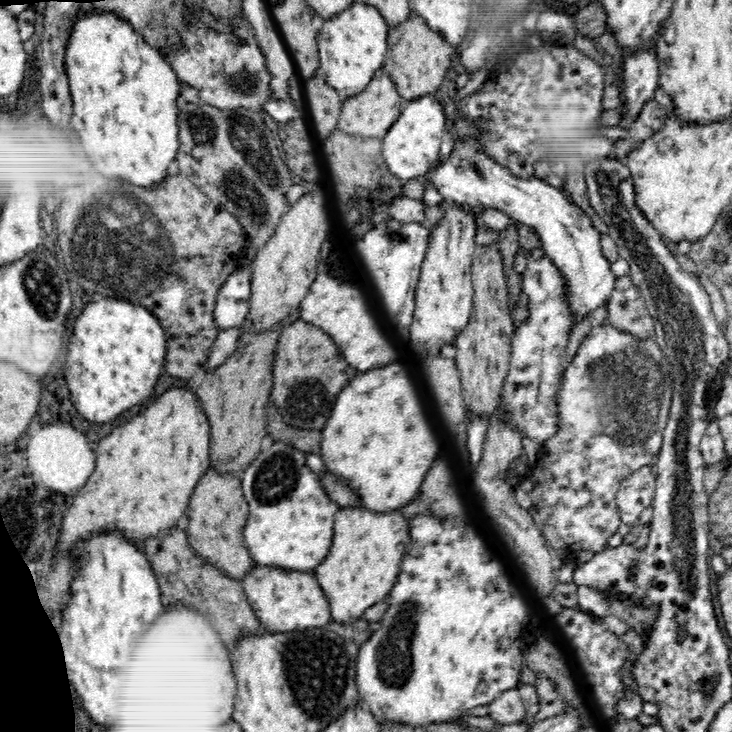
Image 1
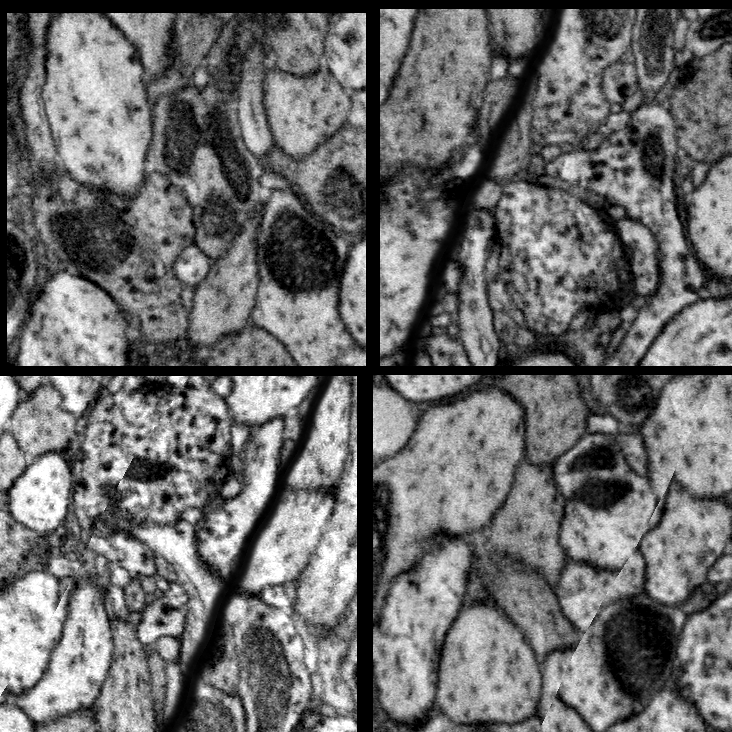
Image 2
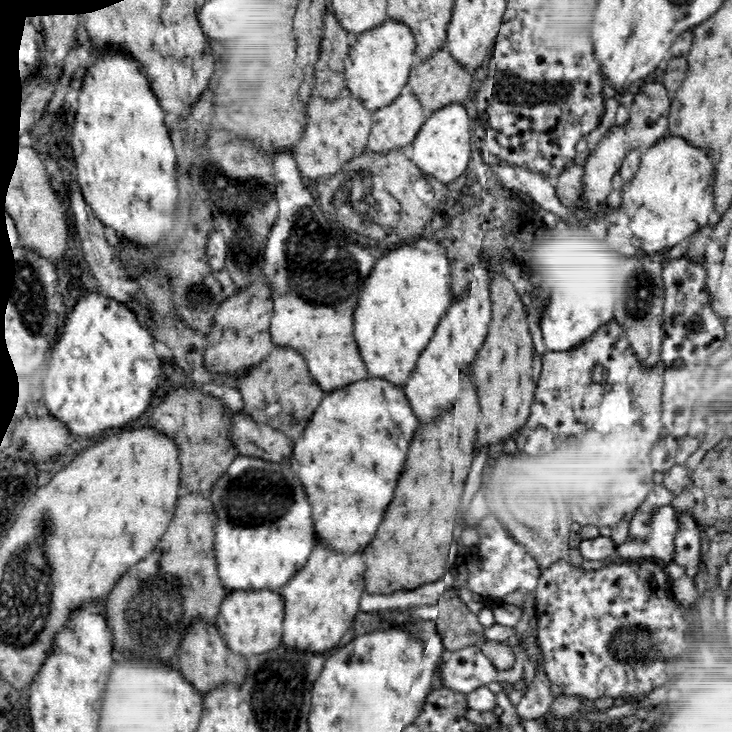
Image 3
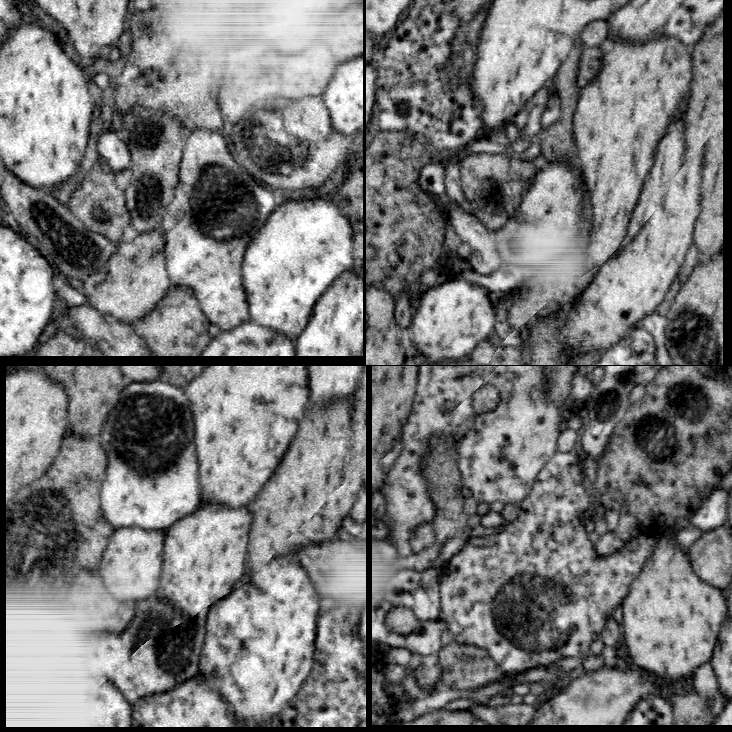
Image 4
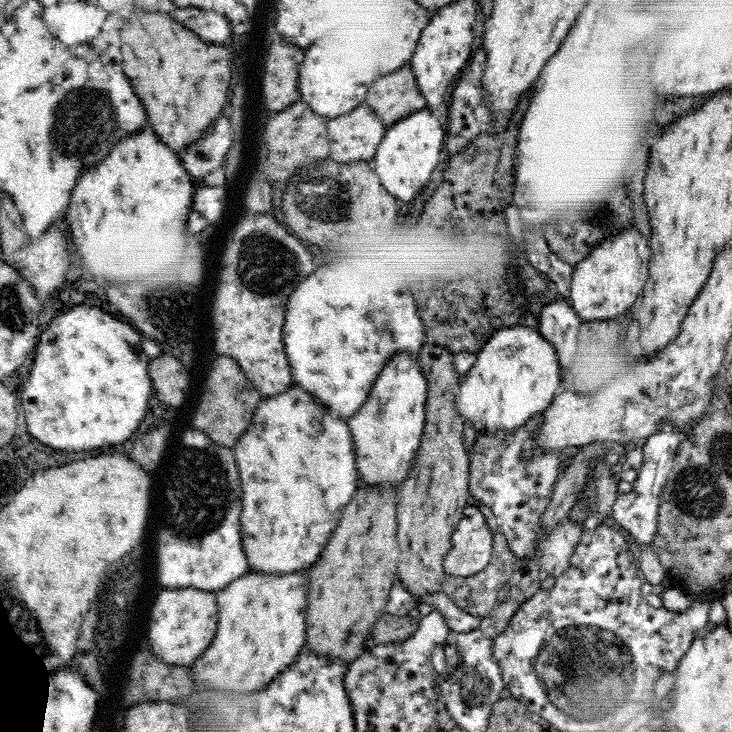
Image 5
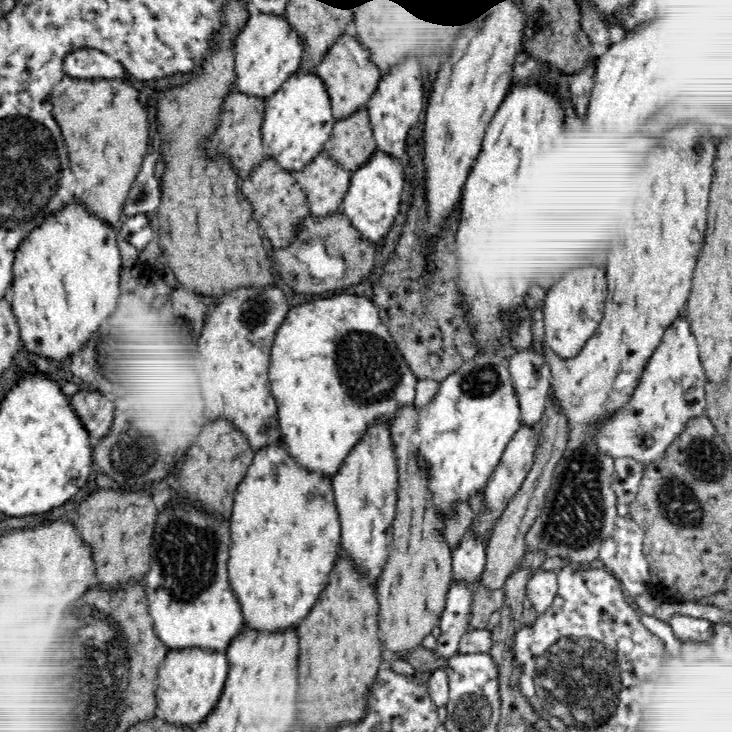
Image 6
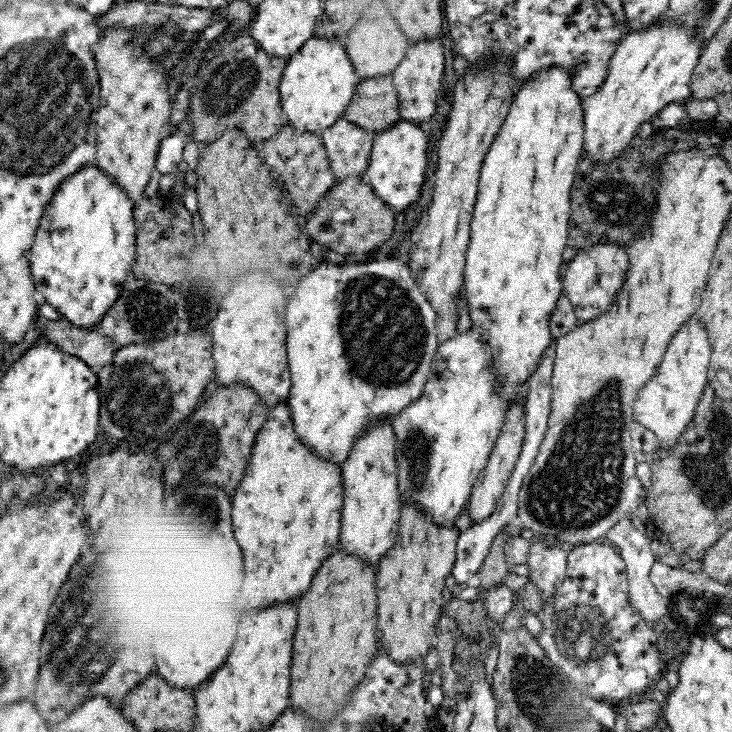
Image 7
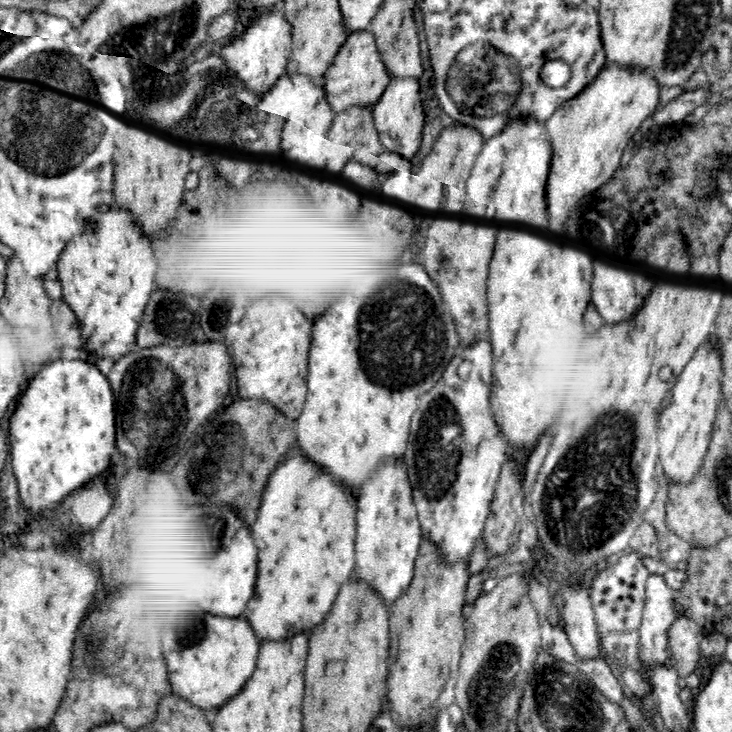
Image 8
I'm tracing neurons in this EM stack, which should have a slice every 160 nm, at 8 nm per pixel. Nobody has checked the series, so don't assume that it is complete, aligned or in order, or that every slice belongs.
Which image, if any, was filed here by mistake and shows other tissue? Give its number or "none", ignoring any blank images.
none

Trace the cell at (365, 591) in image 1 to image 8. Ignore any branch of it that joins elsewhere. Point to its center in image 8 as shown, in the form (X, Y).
(261, 729)

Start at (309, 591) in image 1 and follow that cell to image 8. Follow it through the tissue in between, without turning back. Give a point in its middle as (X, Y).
(209, 659)

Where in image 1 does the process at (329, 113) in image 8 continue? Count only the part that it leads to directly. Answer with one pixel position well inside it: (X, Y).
(352, 48)

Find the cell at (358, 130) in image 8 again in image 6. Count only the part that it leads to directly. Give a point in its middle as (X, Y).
(352, 143)

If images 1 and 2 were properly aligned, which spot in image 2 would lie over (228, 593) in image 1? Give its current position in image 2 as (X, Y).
(535, 568)

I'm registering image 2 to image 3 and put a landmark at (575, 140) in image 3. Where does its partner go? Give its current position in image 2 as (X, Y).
(190, 515)

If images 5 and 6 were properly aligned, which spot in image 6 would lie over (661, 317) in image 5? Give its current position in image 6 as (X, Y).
(625, 327)

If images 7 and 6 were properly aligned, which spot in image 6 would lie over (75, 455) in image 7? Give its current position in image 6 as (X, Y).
(67, 520)

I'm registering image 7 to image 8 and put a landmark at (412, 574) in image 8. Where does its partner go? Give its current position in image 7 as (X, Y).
(395, 575)

